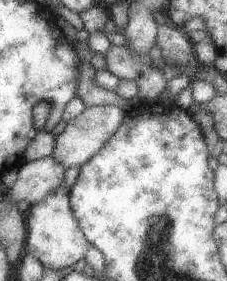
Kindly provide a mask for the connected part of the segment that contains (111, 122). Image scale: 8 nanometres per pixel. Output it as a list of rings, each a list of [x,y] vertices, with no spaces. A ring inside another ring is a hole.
[[[94,105],[89,106],[85,111],[69,122],[66,129],[59,135],[54,156],[67,166],[67,168],[83,168],[87,162],[90,162],[103,151],[109,144],[109,140],[121,130],[123,122],[127,118],[127,112],[123,111],[121,106],[113,105]]]

